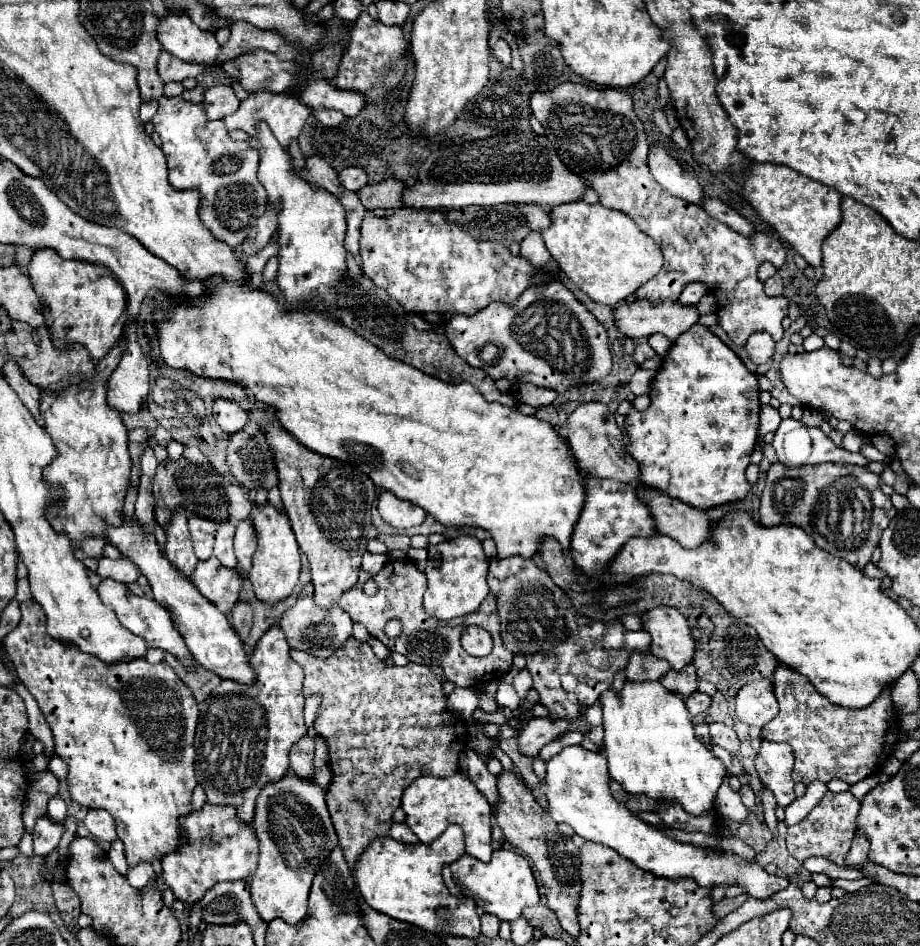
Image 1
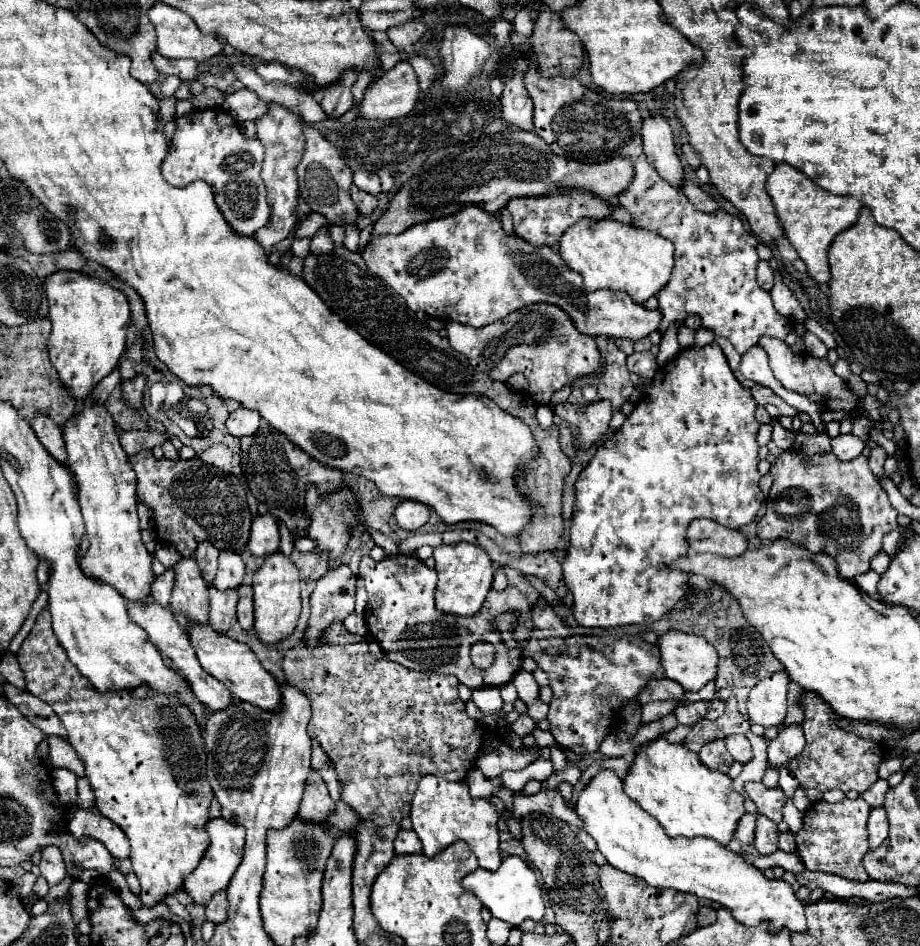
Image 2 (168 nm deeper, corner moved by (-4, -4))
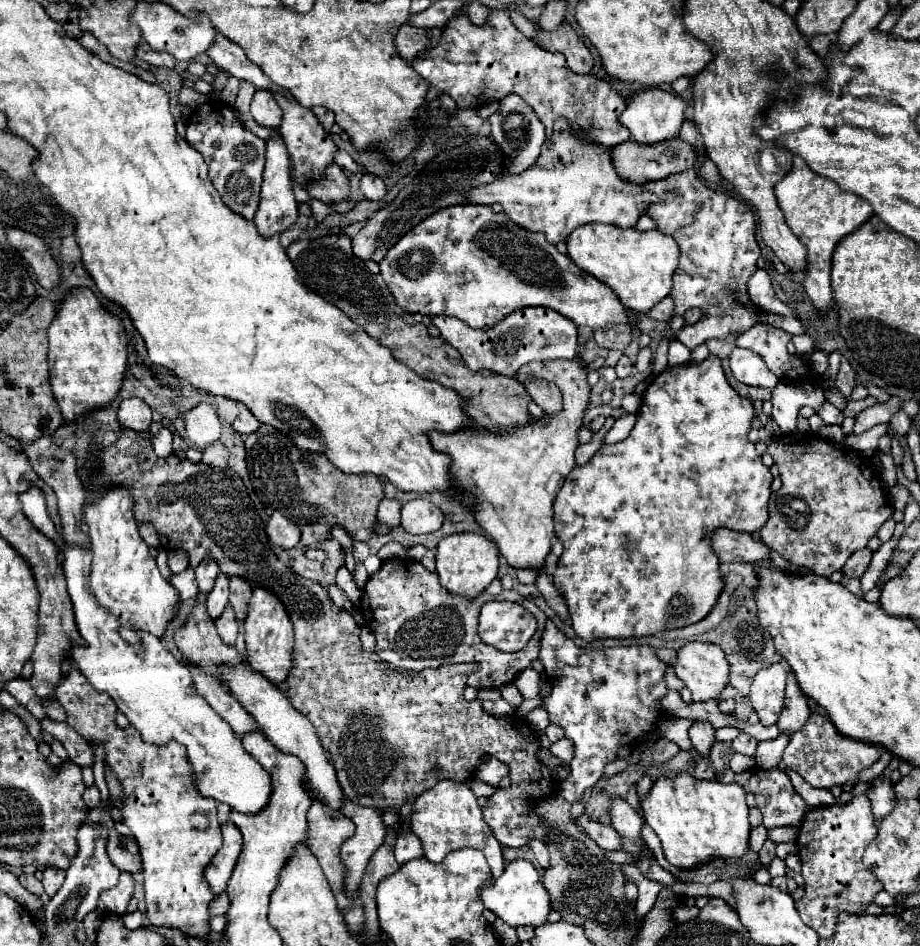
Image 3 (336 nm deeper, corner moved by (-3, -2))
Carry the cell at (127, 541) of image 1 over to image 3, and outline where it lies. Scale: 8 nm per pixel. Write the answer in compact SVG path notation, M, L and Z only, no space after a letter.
M242 663L242 667L234 667L234 671L226 671L226 687L242 703L242 707L256 719L258 727L266 733L266 737L280 751L296 755L306 765L306 777L308 777L310 791L320 801L328 803L332 809L338 809L340 799L342 799L342 791L340 791L340 785L336 779L336 771L334 771L332 763L326 759L320 739L318 739L312 723L306 719L306 715L296 711L288 703L286 695L274 683L270 683L264 675L258 675L258 671L254 671L248 663Z

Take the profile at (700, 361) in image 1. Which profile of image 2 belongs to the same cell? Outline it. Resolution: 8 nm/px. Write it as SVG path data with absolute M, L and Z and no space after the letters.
M711 343L707 347L691 347L683 349L675 361L669 361L667 365L659 367L659 371L653 377L653 385L649 393L635 405L633 413L627 417L623 427L607 439L591 459L591 463L579 473L575 481L575 505L573 505L573 519L571 519L571 547L567 555L563 557L563 581L567 591L573 595L573 617L583 627L623 627L623 625L645 625L659 621L663 615L671 613L673 609L683 609L687 605L687 595L691 593L689 585L689 573L679 571L673 567L673 563L683 557L689 549L687 545L687 527L693 519L713 519L719 525L727 525L729 529L741 529L743 525L751 523L765 501L765 495L759 489L759 457L757 457L757 429L759 423L755 421L755 401L751 397L751 391L743 389L739 381L733 377L727 359L717 343Z

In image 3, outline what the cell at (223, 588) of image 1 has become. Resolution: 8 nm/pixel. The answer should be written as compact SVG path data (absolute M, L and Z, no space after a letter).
M226 605L226 609L222 611L222 615L218 617L216 629L218 629L218 635L222 637L222 641L226 645L234 645L238 623L236 623L236 617L234 617L234 609L230 605Z

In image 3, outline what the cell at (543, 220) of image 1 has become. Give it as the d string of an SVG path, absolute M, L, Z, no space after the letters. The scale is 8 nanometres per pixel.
M558 119L554 123L554 139L544 141L534 167L520 175L510 175L510 179L504 175L488 185L472 187L470 201L476 205L500 203L514 223L528 231L544 233L550 243L560 243L584 223L634 227L646 205L656 201L656 197L642 185L622 183L612 167L610 149L576 141L568 133L566 121Z

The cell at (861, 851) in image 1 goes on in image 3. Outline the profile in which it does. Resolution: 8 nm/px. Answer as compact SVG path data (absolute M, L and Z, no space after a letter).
M876 777L872 781L872 787L868 789L866 795L868 795L870 803L872 803L874 821L880 823L882 819L886 819L886 815L890 815L890 811L894 809L894 803L896 803L896 797L894 797L894 789L892 789L890 779Z

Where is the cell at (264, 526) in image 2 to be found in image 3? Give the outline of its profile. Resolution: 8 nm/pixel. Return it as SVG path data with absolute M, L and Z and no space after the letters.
M278 511L272 513L268 525L266 525L266 535L270 539L270 547L296 547L298 539L300 539L300 531L298 527L284 515L280 515Z

